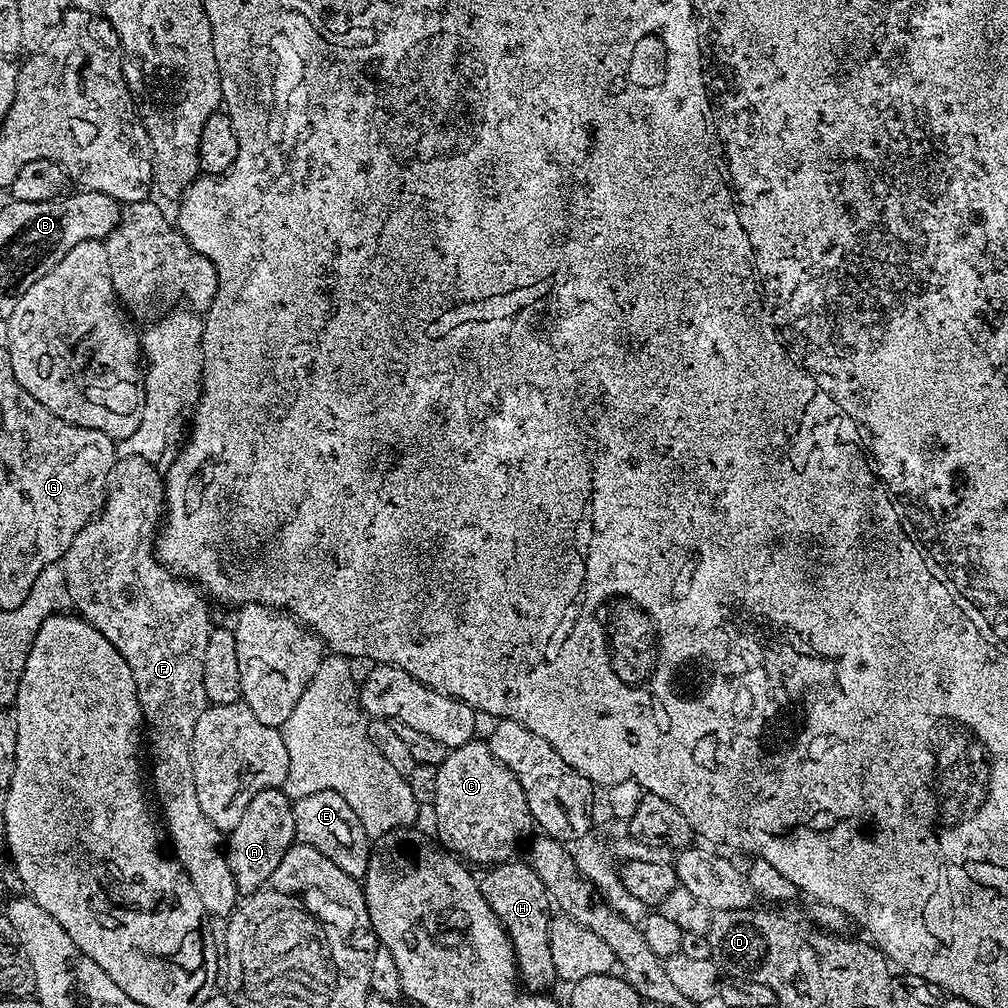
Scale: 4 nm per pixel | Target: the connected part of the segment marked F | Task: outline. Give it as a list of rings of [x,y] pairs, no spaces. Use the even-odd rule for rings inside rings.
[[[146,458],[117,459],[108,479],[103,508],[93,516],[92,521],[82,526],[82,530],[78,530],[74,542],[64,554],[62,567],[68,577],[71,607],[87,624],[97,628],[111,642],[114,650],[118,650],[118,654],[126,658],[126,666],[130,666],[134,674],[138,702],[146,725],[146,748],[147,751],[148,748],[152,751],[150,788],[154,796],[156,791],[155,799],[166,825],[171,851],[186,870],[194,890],[198,890],[198,898],[202,898],[205,913],[224,918],[237,907],[236,883],[234,874],[230,874],[222,834],[214,826],[214,822],[210,822],[210,818],[202,814],[202,806],[198,806],[198,790],[194,790],[192,769],[194,726],[196,720],[202,718],[204,709],[209,707],[204,685],[204,667],[206,646],[210,642],[214,621],[212,612],[208,609],[209,597],[200,585],[175,576],[156,556],[156,537],[161,531],[165,512],[164,477],[161,469]]]

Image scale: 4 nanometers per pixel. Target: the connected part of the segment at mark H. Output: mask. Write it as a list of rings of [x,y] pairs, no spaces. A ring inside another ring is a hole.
[[[516,863],[485,867],[481,871],[484,873],[479,873],[478,879],[482,898],[486,898],[486,906],[494,910],[498,922],[510,938],[516,959],[516,974],[521,985],[533,994],[540,994],[558,980],[554,970],[554,958],[550,958],[550,901],[546,886],[542,886],[542,878],[538,878],[531,863]]]

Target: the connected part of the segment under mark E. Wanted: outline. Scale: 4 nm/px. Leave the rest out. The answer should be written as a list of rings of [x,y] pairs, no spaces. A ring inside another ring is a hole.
[[[318,790],[318,794],[306,794],[306,798],[294,801],[294,830],[297,841],[306,846],[314,846],[318,854],[326,854],[338,870],[346,870],[356,880],[363,881],[370,859],[370,838],[358,822],[358,814],[350,810],[346,798],[342,794],[334,794],[334,790]]]

